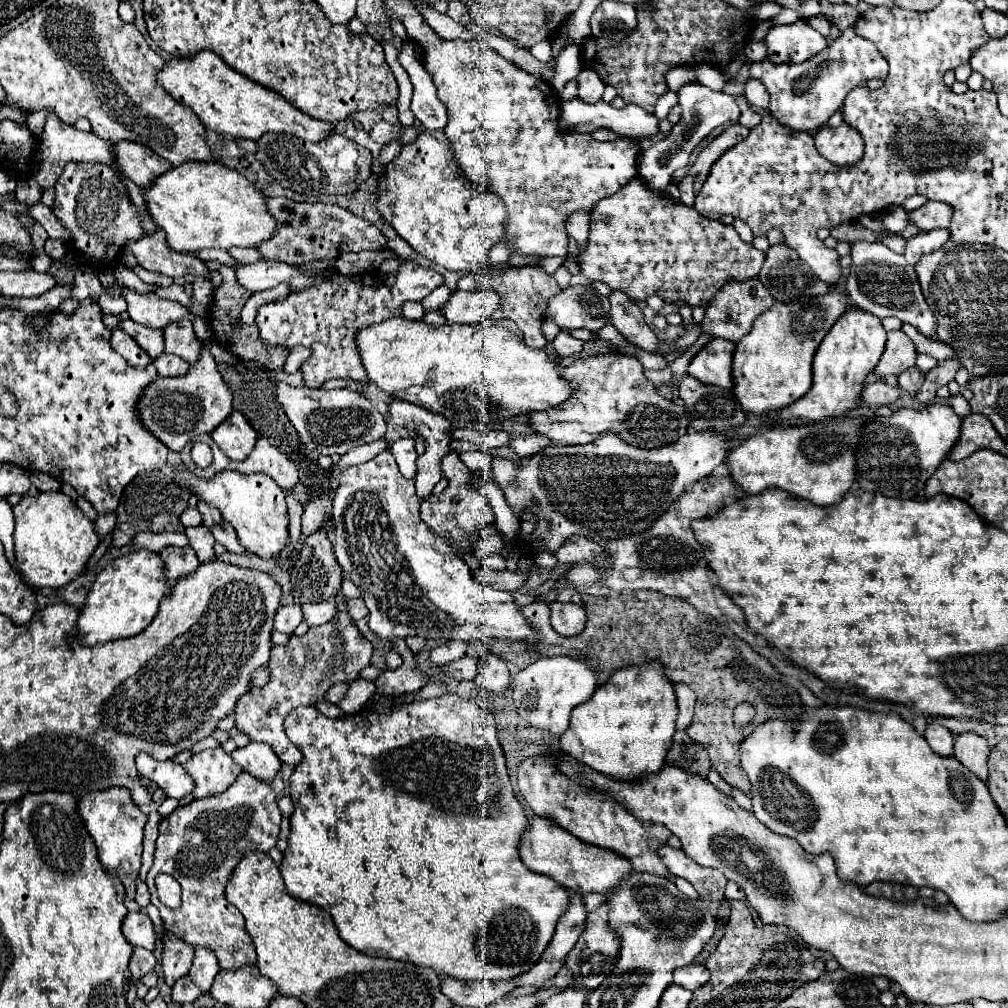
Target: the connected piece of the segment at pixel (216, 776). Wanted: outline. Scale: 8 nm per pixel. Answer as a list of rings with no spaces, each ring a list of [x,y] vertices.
[[[221,747],[195,753],[183,767],[195,781],[195,799],[225,791],[241,773],[241,767]]]

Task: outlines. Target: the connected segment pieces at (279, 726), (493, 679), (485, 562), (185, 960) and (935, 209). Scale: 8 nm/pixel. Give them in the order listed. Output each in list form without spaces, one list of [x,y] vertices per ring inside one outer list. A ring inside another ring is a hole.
[[[337,595],[335,607],[337,607],[335,619],[319,627],[311,627],[301,637],[295,635],[289,637],[285,645],[273,645],[269,659],[269,667],[271,667],[269,683],[257,691],[249,691],[247,695],[239,697],[233,709],[237,731],[247,735],[251,741],[261,741],[271,745],[277,757],[291,767],[295,767],[301,761],[301,751],[285,735],[283,721],[287,713],[299,705],[311,705],[311,707],[317,705],[319,701],[323,701],[327,689],[333,687],[335,683],[355,681],[359,673],[369,665],[373,653],[371,643],[361,635],[361,631],[351,621],[347,599]]]
[[[483,651],[479,655],[479,671],[477,671],[475,683],[481,689],[501,695],[511,685],[507,663],[499,655],[495,655],[491,651]]]
[[[493,553],[493,555],[487,555],[485,559],[481,559],[481,567],[489,567],[489,569],[495,569],[495,571],[501,571],[501,569],[505,569],[505,559],[499,553]]]
[[[163,927],[163,973],[165,973],[165,983],[173,985],[179,977],[189,973],[193,961],[193,947],[187,947],[183,939],[175,939],[171,931],[165,931]]]
[[[927,201],[923,207],[909,213],[909,221],[913,225],[917,225],[921,231],[949,227],[949,223],[951,223],[951,207],[947,207],[947,203]]]

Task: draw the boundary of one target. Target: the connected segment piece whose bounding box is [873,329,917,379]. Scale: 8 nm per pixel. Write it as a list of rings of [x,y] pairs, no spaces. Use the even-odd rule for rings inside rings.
[[[899,329],[899,331],[891,331],[887,335],[887,345],[885,351],[877,363],[877,367],[873,369],[873,373],[879,379],[885,379],[887,375],[901,375],[905,369],[915,365],[915,347],[911,343],[911,339]]]

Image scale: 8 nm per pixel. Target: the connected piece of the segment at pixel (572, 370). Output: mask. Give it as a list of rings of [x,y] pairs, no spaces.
[[[619,351],[583,357],[561,367],[561,377],[573,385],[567,409],[529,413],[527,421],[537,435],[543,435],[557,445],[585,445],[593,443],[601,433],[613,433],[629,445],[657,449],[687,433],[689,421],[685,409],[657,393],[655,385],[645,377],[643,365],[637,357]]]

